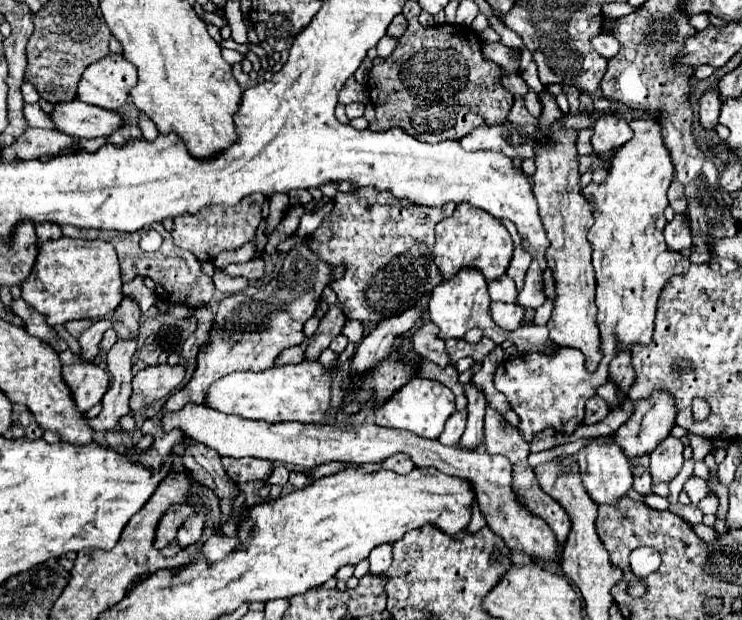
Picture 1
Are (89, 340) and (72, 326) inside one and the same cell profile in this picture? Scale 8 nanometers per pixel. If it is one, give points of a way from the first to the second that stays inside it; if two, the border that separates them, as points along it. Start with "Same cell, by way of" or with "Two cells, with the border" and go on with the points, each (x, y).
Two cells, with the border (78, 340), (80, 338), (80, 335), (84, 331), (87, 331), (93, 325), (94, 321)

